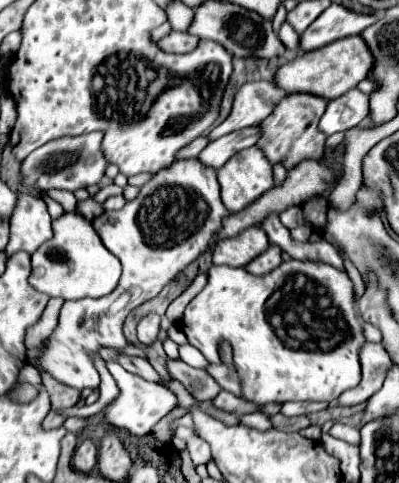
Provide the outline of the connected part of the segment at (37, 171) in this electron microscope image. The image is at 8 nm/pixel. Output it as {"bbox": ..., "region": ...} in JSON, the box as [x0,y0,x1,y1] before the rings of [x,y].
{"bbox":[20,131,106,191],"region":[[[92,131],[88,135],[76,135],[76,137],[60,137],[52,143],[42,145],[40,149],[32,151],[20,167],[20,173],[24,177],[24,183],[30,187],[36,187],[40,191],[48,189],[68,189],[76,191],[80,187],[90,187],[96,185],[106,171],[106,157],[102,153],[102,137],[104,133]]]}

